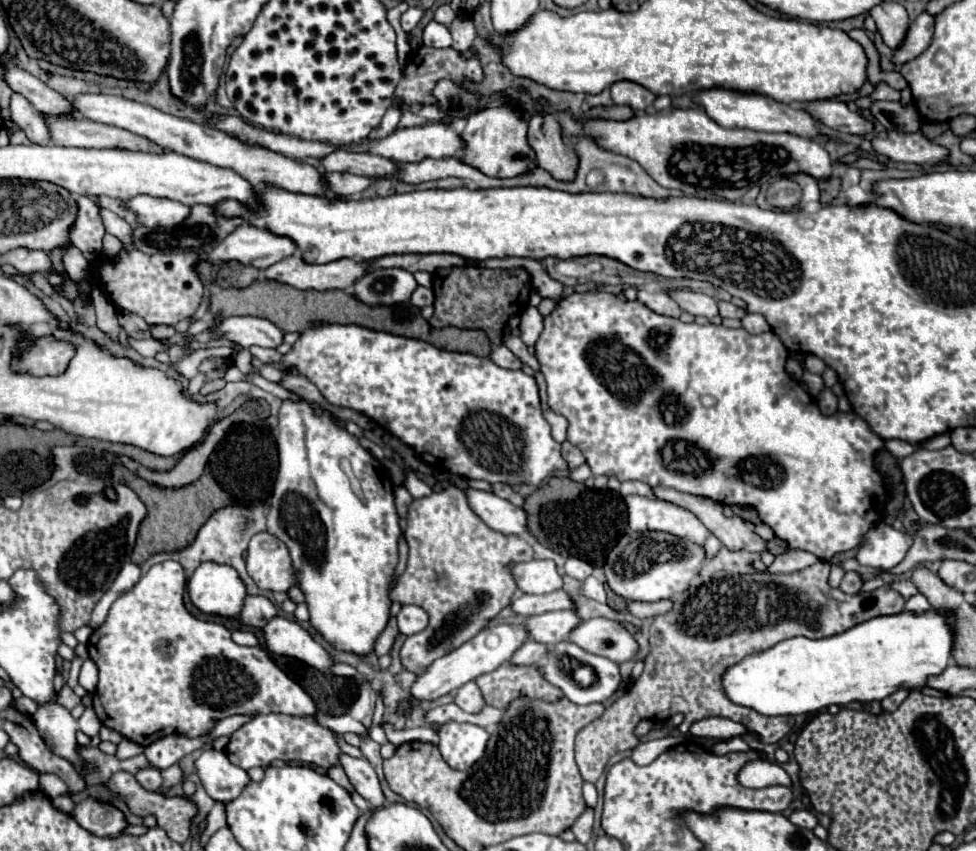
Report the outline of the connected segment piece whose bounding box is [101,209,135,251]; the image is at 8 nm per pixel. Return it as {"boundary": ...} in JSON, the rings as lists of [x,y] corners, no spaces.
{"boundary":[[[101,209],[101,219],[107,227],[107,233],[111,233],[113,237],[117,237],[123,245],[125,251],[133,251],[135,249],[135,243],[133,243],[133,229],[121,219],[117,217],[115,213],[107,211],[107,209]]]}

